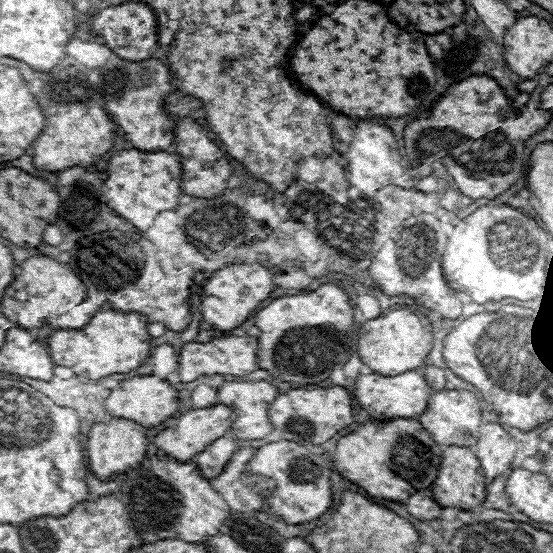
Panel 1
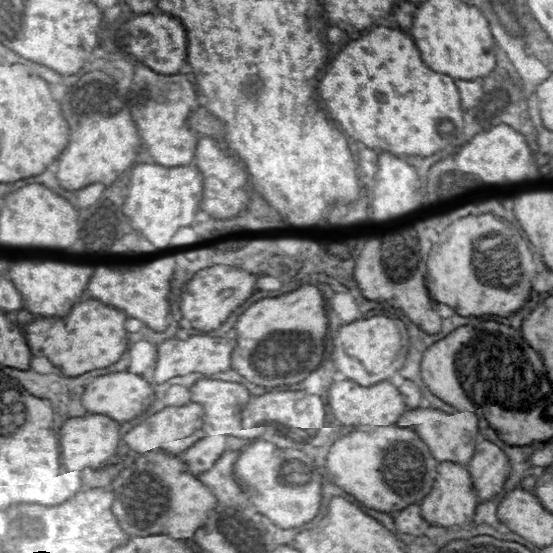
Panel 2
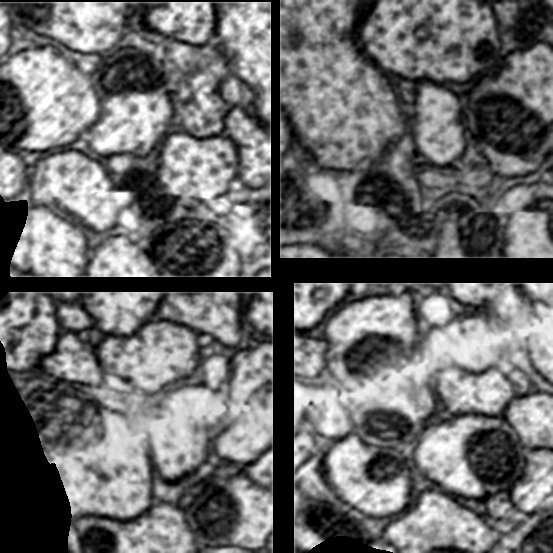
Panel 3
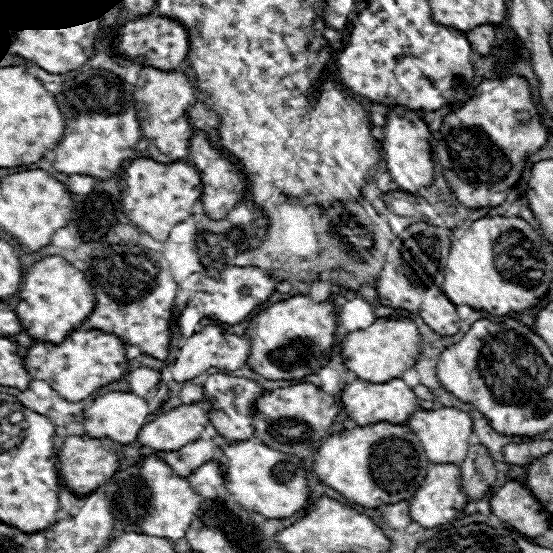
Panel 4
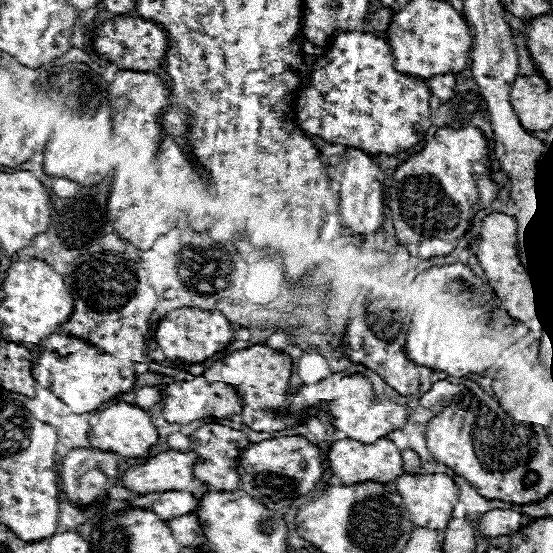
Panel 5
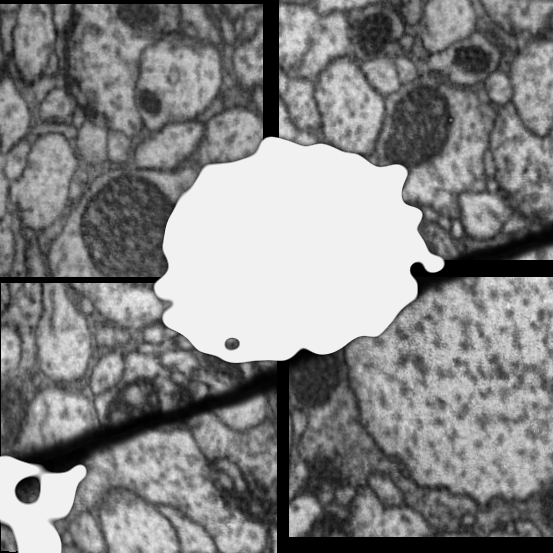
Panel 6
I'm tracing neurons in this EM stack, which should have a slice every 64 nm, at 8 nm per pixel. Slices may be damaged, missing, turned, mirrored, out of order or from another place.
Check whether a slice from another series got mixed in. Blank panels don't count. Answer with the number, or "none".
6

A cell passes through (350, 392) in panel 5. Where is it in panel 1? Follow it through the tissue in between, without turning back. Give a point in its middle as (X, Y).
(395, 343)

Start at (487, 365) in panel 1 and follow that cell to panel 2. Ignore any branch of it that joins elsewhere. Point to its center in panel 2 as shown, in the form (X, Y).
(499, 385)

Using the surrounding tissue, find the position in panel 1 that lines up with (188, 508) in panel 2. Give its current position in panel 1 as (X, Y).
(195, 512)

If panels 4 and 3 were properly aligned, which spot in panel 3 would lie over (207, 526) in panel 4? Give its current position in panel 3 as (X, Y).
(305, 524)

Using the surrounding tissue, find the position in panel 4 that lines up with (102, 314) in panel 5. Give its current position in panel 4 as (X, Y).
(122, 305)

